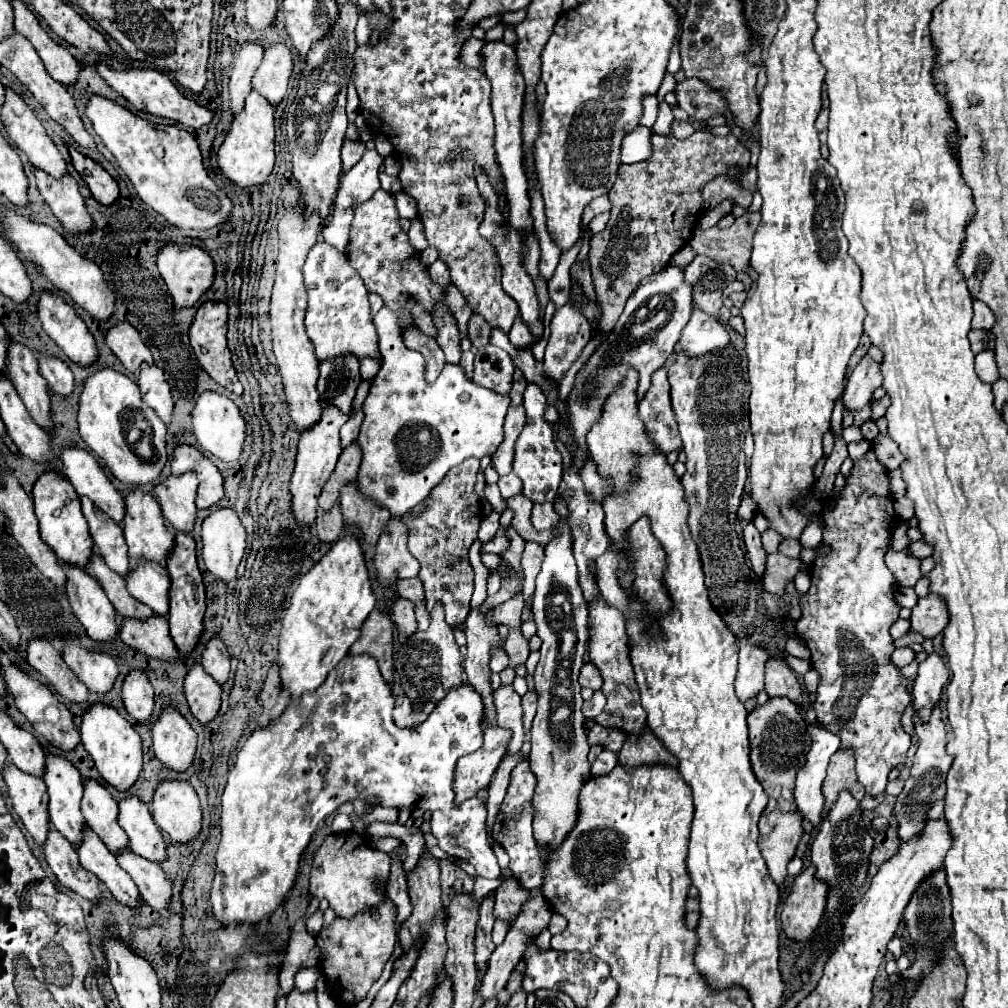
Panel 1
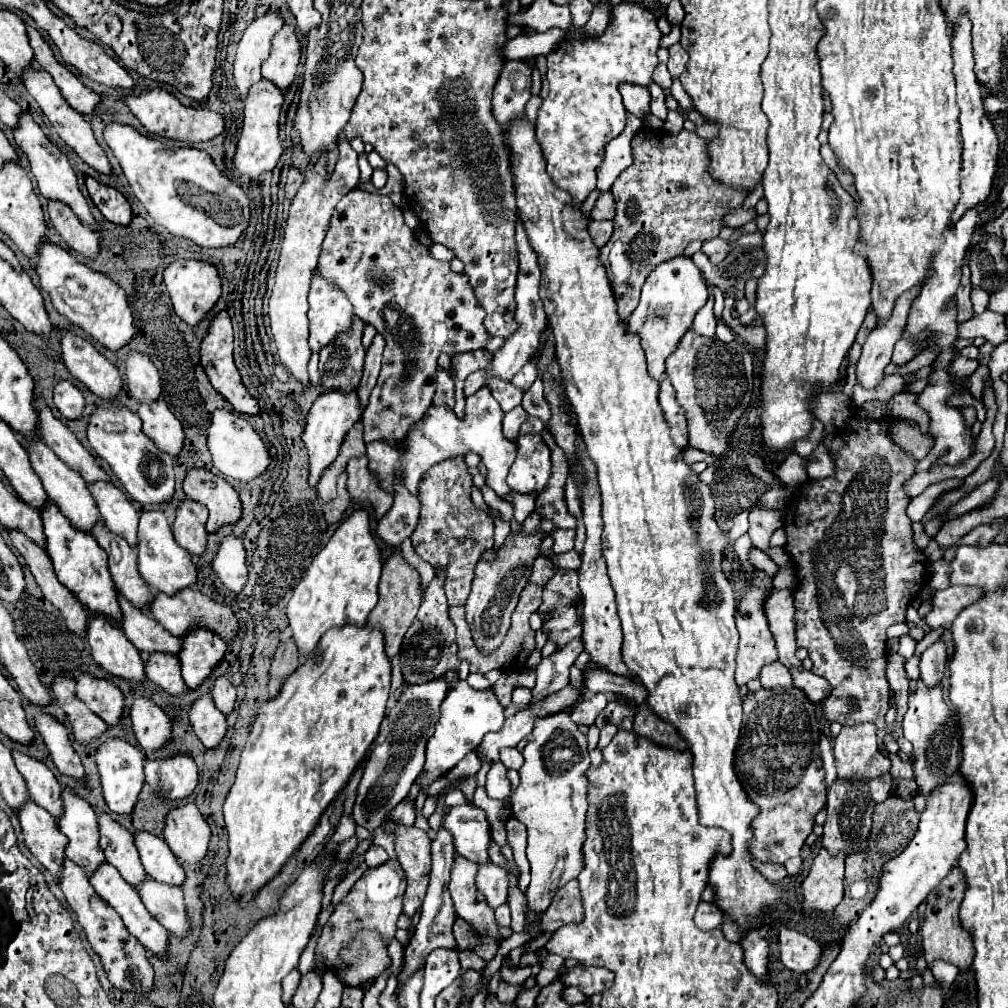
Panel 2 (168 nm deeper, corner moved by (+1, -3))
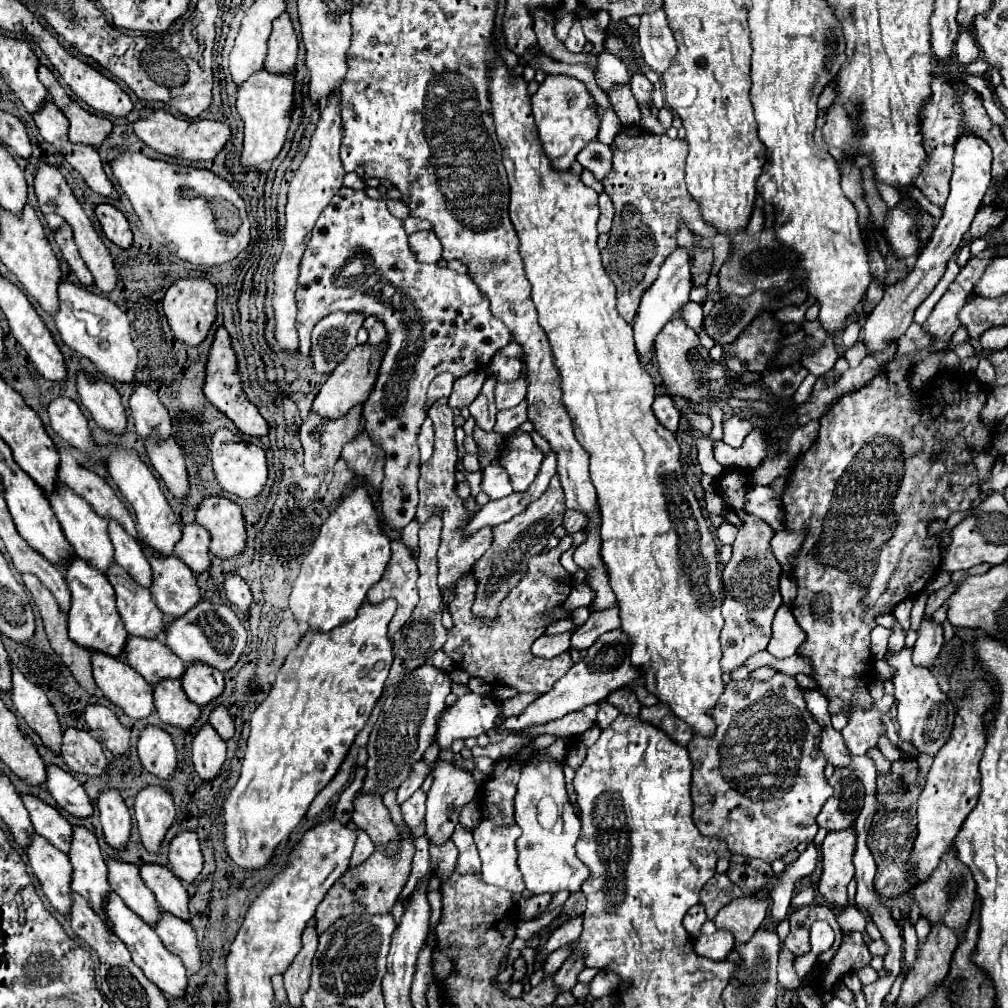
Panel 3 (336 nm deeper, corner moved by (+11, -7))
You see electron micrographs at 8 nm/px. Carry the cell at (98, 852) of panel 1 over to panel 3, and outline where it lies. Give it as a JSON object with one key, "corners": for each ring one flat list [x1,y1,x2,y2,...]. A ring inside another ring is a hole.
{"corners":[[108,893,108,895,106,895,106,899,104,899,104,915,106,915,106,919,110,921,114,935,118,935,118,937,126,943,126,947,128,947,128,951,130,951,130,955,132,955,132,961,144,971,144,975,146,975,158,989,162,989,164,993,168,993,168,995,172,995,172,997,182,997,182,993,184,993,184,989,186,989,186,981,188,981,184,963,180,961,180,957,172,955,172,953,162,945,162,941,160,941,160,937,156,935,156,931,154,931,148,923,144,923,140,917,136,917,136,913,130,911,130,907,128,907,116,893]]}

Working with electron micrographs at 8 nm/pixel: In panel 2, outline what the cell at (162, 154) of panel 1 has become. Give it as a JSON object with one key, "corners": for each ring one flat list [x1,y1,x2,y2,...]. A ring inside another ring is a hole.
{"corners":[[110,123,104,129,104,139,106,139,106,145,112,149,114,157,118,159,136,199,146,207,148,215,172,235,190,239,198,247,212,249,212,247,228,247,236,243,242,237,242,233,248,229,250,225,248,195,244,193,242,187,238,187,226,175,220,173,220,169,214,165,212,157,206,151,192,149,192,147,178,147,178,149,166,147,164,141,148,139,140,135,136,129,128,125,118,125,118,123]]}

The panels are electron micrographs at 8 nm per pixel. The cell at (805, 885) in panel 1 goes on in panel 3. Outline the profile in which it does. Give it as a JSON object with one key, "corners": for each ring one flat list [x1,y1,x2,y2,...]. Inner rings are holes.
{"corners":[[844,829,828,833,820,851,822,851,822,875,818,881,820,895,828,905,842,911,846,901,846,887,854,877,852,853,854,853,856,833,854,829]]}

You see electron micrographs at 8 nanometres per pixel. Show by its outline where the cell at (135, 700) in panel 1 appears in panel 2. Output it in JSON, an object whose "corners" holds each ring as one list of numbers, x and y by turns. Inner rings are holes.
{"corners":[[136,699,130,711,134,723,134,735,142,749,160,751,172,739,170,717,156,707,150,699]]}

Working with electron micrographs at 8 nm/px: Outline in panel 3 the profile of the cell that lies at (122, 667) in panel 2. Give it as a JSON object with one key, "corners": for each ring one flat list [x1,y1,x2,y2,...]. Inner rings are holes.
{"corners":[[92,651,92,673,104,697,122,707,130,717,144,719,154,711,152,687,122,657]]}

